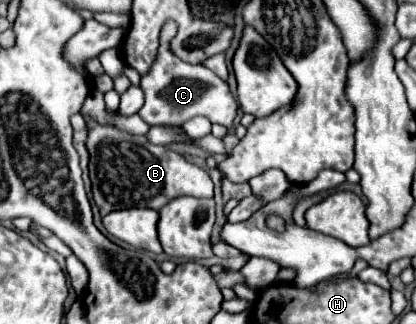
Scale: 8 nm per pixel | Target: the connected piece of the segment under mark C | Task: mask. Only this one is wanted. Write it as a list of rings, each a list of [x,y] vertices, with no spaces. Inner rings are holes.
[[[169,20],[164,24],[160,33],[160,48],[156,62],[152,64],[150,72],[142,76],[140,88],[144,90],[146,102],[140,108],[140,116],[150,126],[182,126],[194,116],[204,116],[212,124],[218,122],[226,128],[232,126],[232,120],[236,118],[238,104],[230,92],[230,86],[218,78],[214,72],[210,72],[206,66],[192,66],[188,62],[182,62],[170,52],[170,40],[176,35],[177,24]]]

